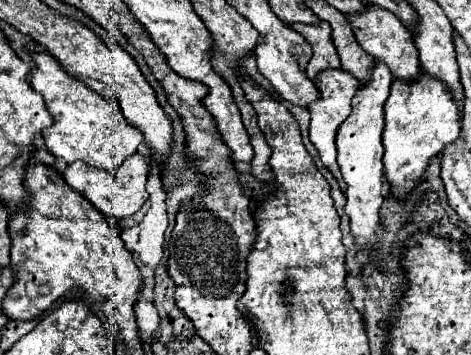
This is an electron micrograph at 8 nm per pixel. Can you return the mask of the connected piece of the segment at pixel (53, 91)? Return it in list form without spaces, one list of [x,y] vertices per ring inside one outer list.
[[[32,53],[32,59],[36,61],[32,87],[44,97],[46,107],[54,119],[54,123],[42,135],[52,155],[62,157],[68,165],[74,161],[84,161],[88,165],[114,171],[138,151],[138,145],[142,143],[140,129],[126,125],[116,99],[90,91],[84,83],[62,71],[62,67],[48,53]]]

